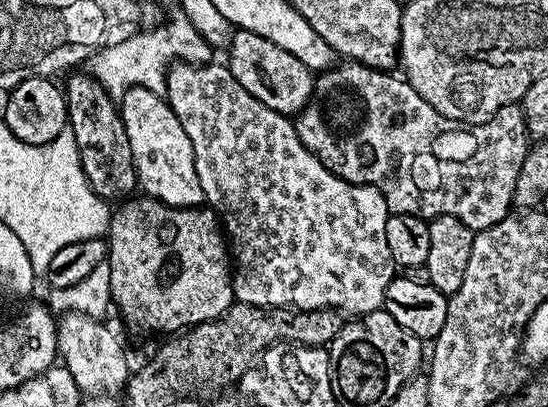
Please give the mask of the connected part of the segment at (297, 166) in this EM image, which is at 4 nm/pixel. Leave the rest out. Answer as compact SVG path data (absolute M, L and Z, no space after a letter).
M177 61L169 67L165 76L165 90L163 92L164 98L167 100L169 108L175 113L175 117L179 117L179 125L183 125L183 130L186 131L187 137L191 137L191 149L195 149L195 173L199 173L199 185L205 194L205 203L212 207L217 212L222 228L227 236L228 246L231 248L231 263L235 270L232 272L233 277L233 298L239 303L250 303L251 305L259 305L260 307L296 307L298 311L328 311L330 309L344 313L349 317L360 317L371 313L372 311L379 311L384 308L385 294L387 293L387 285L391 285L391 281L395 277L395 264L391 257L391 249L387 249L387 221L391 214L387 201L381 196L375 187L365 187L362 183L348 183L343 181L335 173L331 173L331 169L327 169L323 165L323 161L319 161L319 157L315 157L315 153L311 153L303 145L303 141L299 141L297 136L297 128L286 116L279 114L275 109L269 109L255 97L247 93L242 85L232 76L227 66L216 61L210 61L204 65L195 63L186 63L184 61Z

